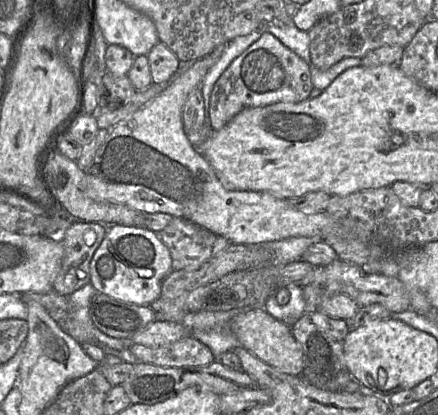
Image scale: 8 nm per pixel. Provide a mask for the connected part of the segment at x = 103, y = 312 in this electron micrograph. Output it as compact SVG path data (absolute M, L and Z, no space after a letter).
M97 291L91 298L89 314L98 330L119 339L131 339L156 320L150 305L122 302Z

